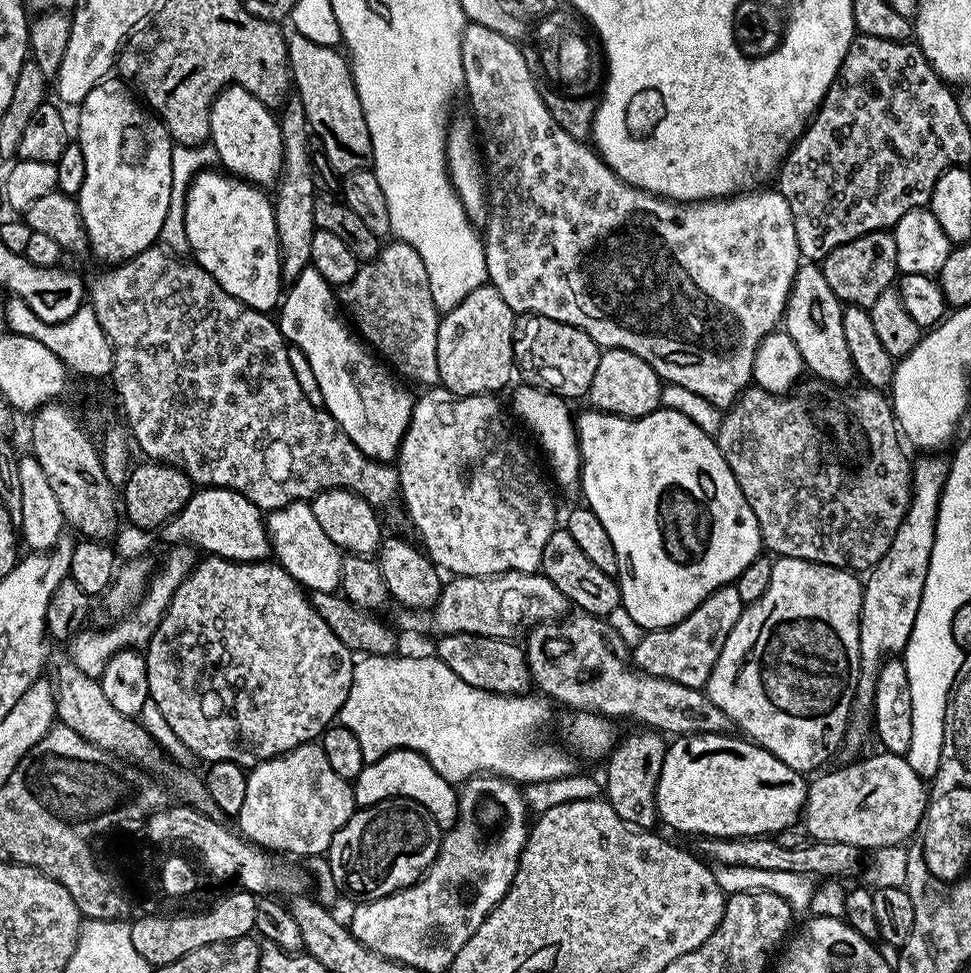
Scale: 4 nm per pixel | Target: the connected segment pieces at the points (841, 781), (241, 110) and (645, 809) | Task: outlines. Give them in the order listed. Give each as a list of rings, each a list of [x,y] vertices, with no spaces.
[[[883,750],[877,753],[848,769],[825,771],[820,774],[825,776],[817,775],[817,780],[809,783],[802,827],[813,841],[829,840],[861,850],[875,850],[895,848],[916,835],[930,795],[925,777],[910,770],[907,758]]]
[[[233,86],[216,95],[210,110],[208,135],[212,148],[218,150],[220,164],[231,175],[257,186],[272,186],[280,179],[284,151],[277,113],[258,102],[250,90]]]
[[[636,730],[617,743],[606,757],[608,769],[602,775],[602,792],[618,818],[637,830],[652,830],[658,824],[656,791],[662,774],[662,762],[668,753],[669,741],[655,730]]]

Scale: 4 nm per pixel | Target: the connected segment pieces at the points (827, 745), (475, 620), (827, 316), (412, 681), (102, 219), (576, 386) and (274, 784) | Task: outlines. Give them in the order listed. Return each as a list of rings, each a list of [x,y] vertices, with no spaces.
[[[789,556],[779,557],[774,563],[774,575],[770,577],[770,586],[766,589],[766,594],[762,594],[762,598],[758,598],[758,602],[747,605],[744,613],[738,618],[738,622],[734,622],[734,630],[730,630],[730,634],[718,654],[718,662],[714,662],[706,685],[710,702],[714,702],[714,706],[718,706],[718,710],[722,710],[722,714],[726,714],[728,721],[735,727],[737,724],[741,728],[739,731],[753,744],[759,744],[770,754],[774,754],[782,762],[786,762],[786,766],[790,766],[796,772],[812,774],[823,769],[825,767],[823,764],[836,751],[841,751],[844,735],[848,729],[848,715],[852,709],[852,699],[860,677],[860,607],[864,601],[864,586],[861,577],[858,578],[856,575],[855,571],[831,568],[828,564],[815,564],[809,560]]]
[[[503,572],[497,576],[452,576],[449,581],[441,587],[438,602],[431,610],[401,607],[395,627],[401,633],[436,631],[440,636],[478,634],[512,640],[525,635],[524,624],[535,626],[561,619],[570,608],[558,586],[543,574]]]
[[[812,262],[801,263],[792,279],[782,328],[794,338],[794,346],[798,346],[798,354],[802,354],[805,369],[815,379],[837,386],[851,385],[854,380],[850,350],[842,331],[843,313],[839,298],[826,282],[823,267]]]
[[[434,654],[400,655],[361,655],[352,665],[350,694],[346,694],[338,720],[350,730],[350,734],[354,734],[354,738],[358,738],[365,764],[372,764],[395,748],[409,748],[425,756],[430,766],[434,766],[434,770],[438,770],[438,774],[442,774],[442,778],[449,780],[453,786],[463,785],[481,774],[503,776],[517,785],[527,786],[566,778],[577,771],[571,751],[563,752],[552,744],[536,741],[540,727],[548,720],[549,707],[539,695],[503,696],[478,690],[478,686],[462,682],[462,678],[458,678],[458,674],[454,674],[454,670],[450,670],[450,666]]]
[[[108,78],[96,84],[94,90],[90,90],[90,94],[84,99],[83,104],[79,105],[78,112],[80,112],[80,137],[78,137],[78,143],[82,150],[82,158],[86,160],[86,178],[82,178],[82,190],[79,194],[79,199],[82,201],[80,213],[84,219],[84,229],[88,235],[88,246],[91,255],[94,254],[98,259],[105,260],[103,262],[105,265],[123,264],[125,260],[134,258],[148,248],[153,247],[161,239],[160,231],[166,222],[166,214],[170,210],[170,198],[172,197],[172,149],[174,141],[167,130],[164,129],[162,121],[153,115],[151,111],[145,110],[141,101],[116,78]]]
[[[529,315],[519,329],[514,345],[514,364],[524,371],[523,379],[529,384],[547,388],[569,402],[587,397],[590,382],[598,371],[600,345],[578,326],[558,322],[554,318]]]
[[[319,743],[303,744],[284,756],[275,756],[272,760],[257,764],[248,772],[246,798],[238,817],[238,832],[245,840],[273,853],[289,852],[292,856],[320,858],[327,853],[334,834],[338,834],[338,830],[346,826],[357,807],[353,785],[334,774]]]

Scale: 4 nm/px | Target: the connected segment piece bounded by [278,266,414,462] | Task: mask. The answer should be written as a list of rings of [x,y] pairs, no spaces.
[[[309,266],[287,285],[279,312],[281,334],[291,347],[306,354],[306,362],[310,362],[310,370],[314,370],[314,379],[318,381],[318,390],[322,390],[323,407],[342,426],[350,442],[372,460],[395,461],[412,417],[414,396],[346,323],[332,285]]]

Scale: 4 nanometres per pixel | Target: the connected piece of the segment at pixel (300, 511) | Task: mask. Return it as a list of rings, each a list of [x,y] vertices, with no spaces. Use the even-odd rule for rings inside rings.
[[[297,502],[288,504],[284,508],[273,508],[267,513],[268,541],[272,544],[275,559],[294,577],[297,584],[303,586],[309,593],[314,591],[326,591],[335,593],[340,586],[340,561],[342,553],[340,549],[326,538],[322,526],[314,519],[314,510],[311,503]]]

